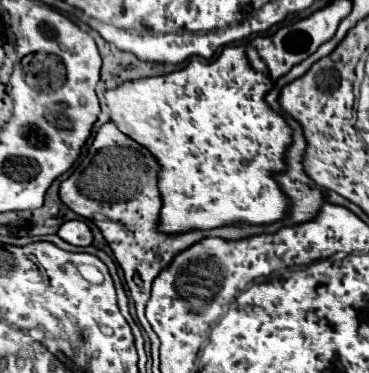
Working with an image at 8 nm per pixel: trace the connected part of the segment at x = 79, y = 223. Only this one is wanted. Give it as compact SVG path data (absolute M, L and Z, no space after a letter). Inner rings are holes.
M82 219L76 221L66 221L66 225L62 225L56 233L62 241L76 245L76 247L88 247L92 243L92 233L88 229L88 225Z

